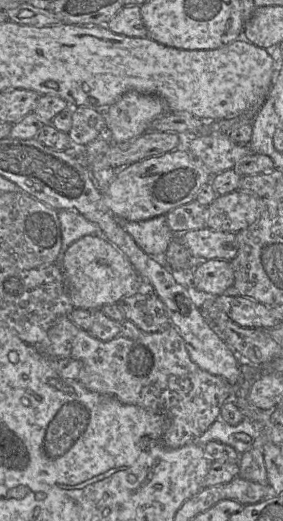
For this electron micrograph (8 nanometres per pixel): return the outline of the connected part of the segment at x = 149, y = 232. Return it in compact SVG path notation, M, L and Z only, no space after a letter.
M165 215L143 221L121 221L122 228L148 256L160 260L174 233Z

